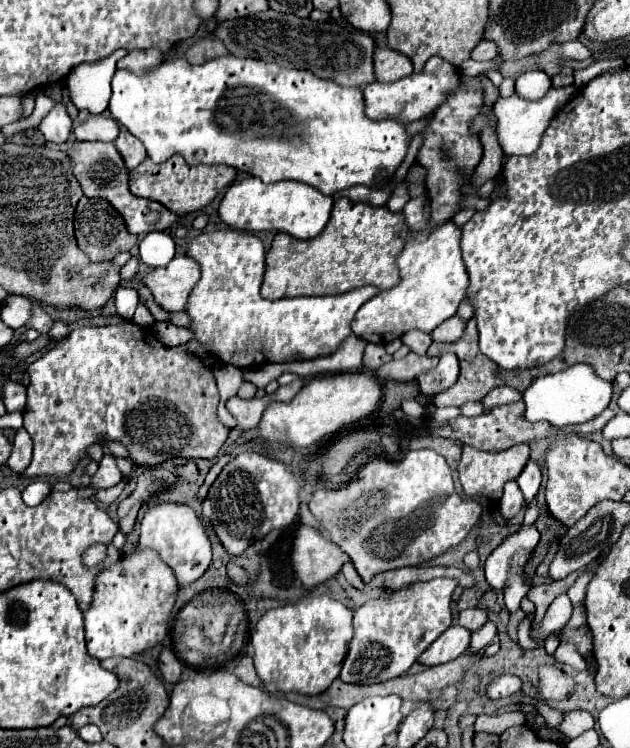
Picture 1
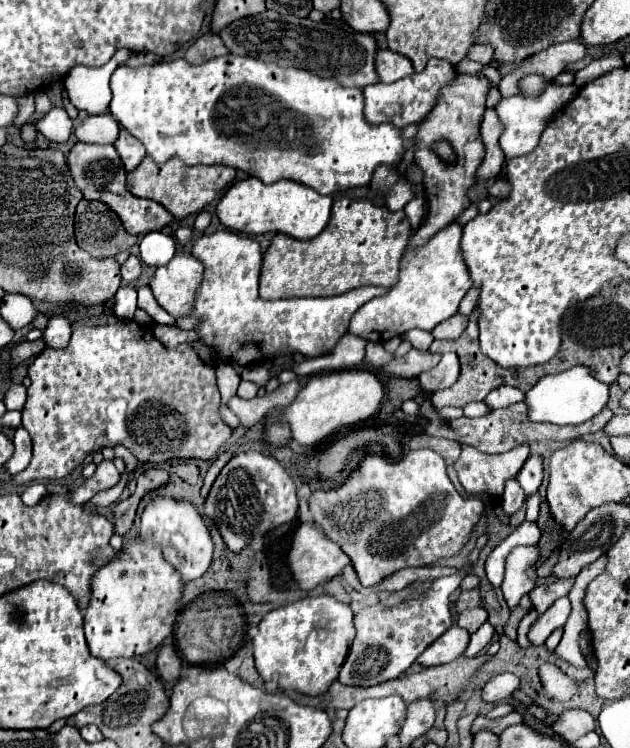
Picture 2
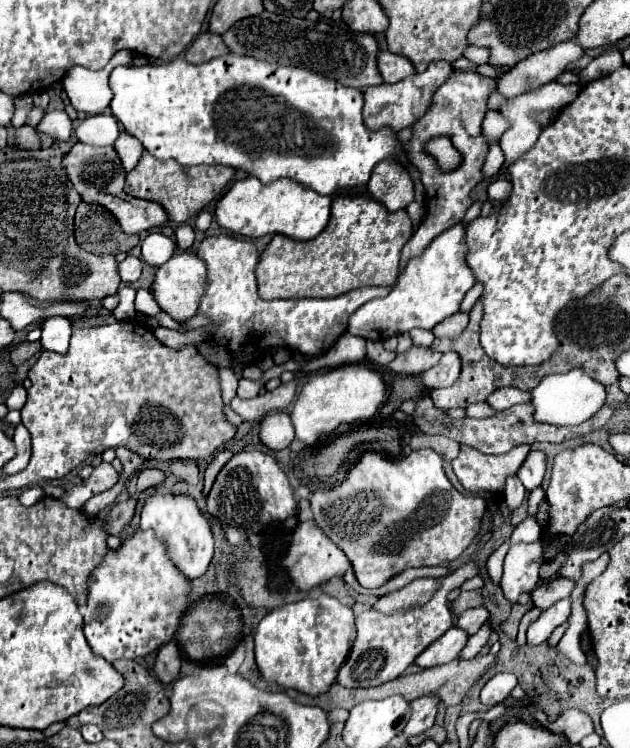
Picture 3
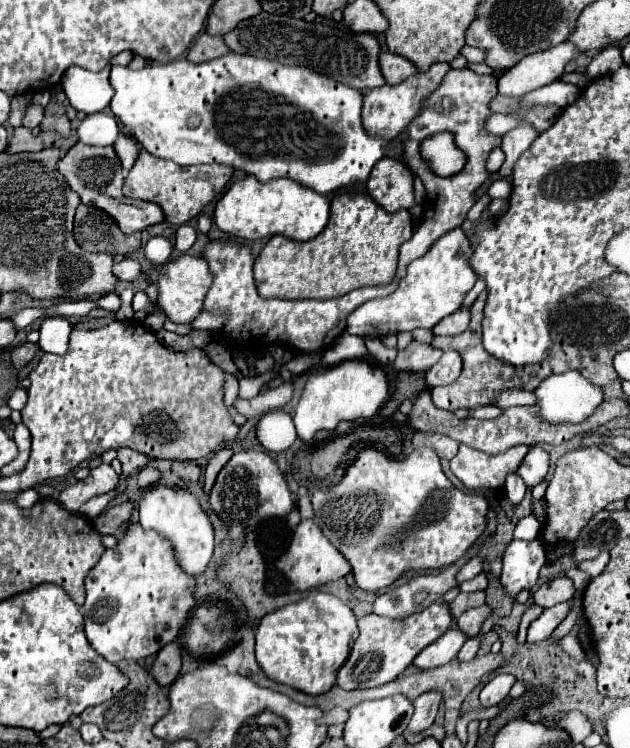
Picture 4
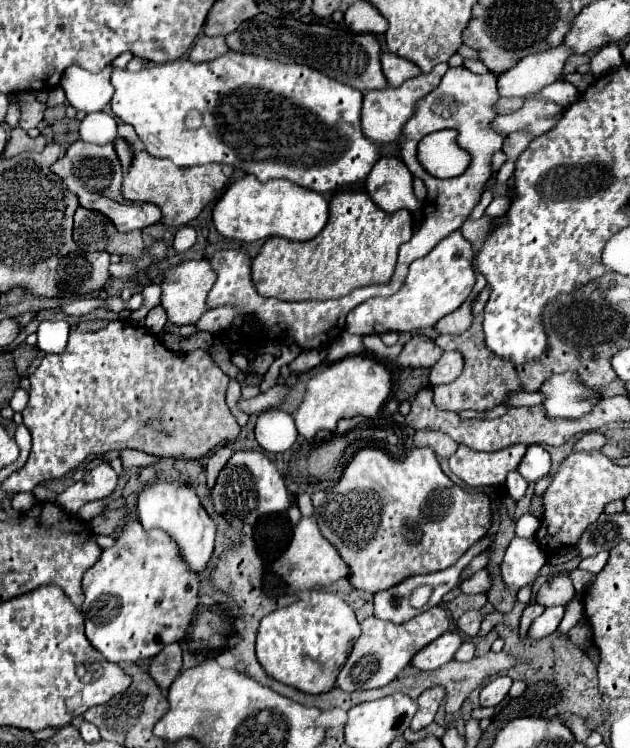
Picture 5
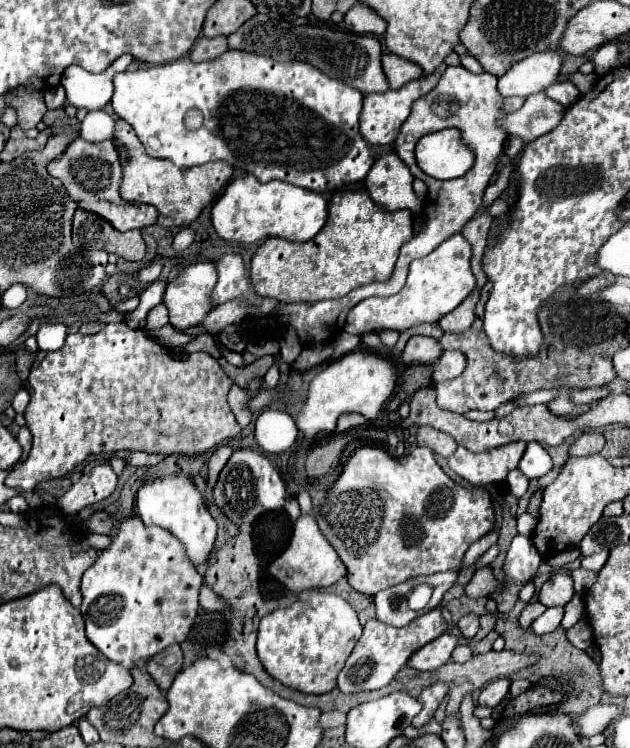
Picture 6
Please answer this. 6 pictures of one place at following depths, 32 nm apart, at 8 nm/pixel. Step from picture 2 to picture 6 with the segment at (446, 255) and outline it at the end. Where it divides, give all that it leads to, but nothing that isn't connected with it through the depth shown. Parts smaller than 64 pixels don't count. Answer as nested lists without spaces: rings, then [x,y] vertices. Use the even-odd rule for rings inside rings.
[[[462,234],[448,238],[442,242],[434,252],[430,252],[424,258],[418,258],[410,264],[406,286],[390,296],[390,298],[368,298],[360,304],[356,304],[346,318],[346,332],[348,334],[368,334],[378,330],[398,330],[404,332],[416,324],[424,322],[438,322],[442,316],[452,312],[476,286],[476,278],[470,270],[470,258],[472,248],[464,240]]]

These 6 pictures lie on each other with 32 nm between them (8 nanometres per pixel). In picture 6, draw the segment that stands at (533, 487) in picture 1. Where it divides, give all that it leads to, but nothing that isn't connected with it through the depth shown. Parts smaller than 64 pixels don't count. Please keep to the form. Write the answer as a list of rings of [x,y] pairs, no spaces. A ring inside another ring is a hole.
[[[532,442],[526,446],[526,452],[518,464],[518,468],[532,480],[532,478],[540,478],[544,476],[550,468],[552,468],[552,458],[546,452],[544,446],[540,446],[538,442]]]

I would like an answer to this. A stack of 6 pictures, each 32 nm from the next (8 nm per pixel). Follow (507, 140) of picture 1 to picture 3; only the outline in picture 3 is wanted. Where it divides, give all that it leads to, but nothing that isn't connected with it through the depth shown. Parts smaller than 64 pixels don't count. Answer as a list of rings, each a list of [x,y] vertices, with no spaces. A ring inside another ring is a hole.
[[[550,82],[550,84],[546,84],[546,86],[540,86],[540,88],[532,90],[532,92],[526,92],[526,94],[522,94],[522,96],[516,96],[516,98],[508,100],[508,104],[500,110],[500,112],[512,122],[510,130],[506,130],[506,132],[502,134],[502,138],[500,138],[500,148],[502,148],[502,152],[506,154],[506,162],[504,162],[502,174],[506,174],[506,172],[508,172],[508,166],[510,166],[516,158],[520,158],[524,152],[528,152],[528,150],[534,146],[536,138],[540,136],[542,128],[538,126],[538,122],[534,120],[534,116],[540,114],[540,112],[544,112],[544,110],[554,110],[554,108],[558,110],[558,108],[568,106],[572,100],[576,100],[578,92],[580,92],[580,86],[578,86],[578,84]]]

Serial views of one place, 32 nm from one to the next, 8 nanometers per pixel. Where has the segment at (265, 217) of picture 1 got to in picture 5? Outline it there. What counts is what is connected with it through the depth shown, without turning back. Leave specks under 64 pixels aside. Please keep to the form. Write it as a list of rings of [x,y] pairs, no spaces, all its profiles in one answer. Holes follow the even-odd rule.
[[[252,174],[232,182],[212,210],[216,230],[230,240],[254,242],[270,236],[282,236],[296,242],[314,238],[328,220],[328,200],[308,188],[296,186],[288,180],[260,182]]]

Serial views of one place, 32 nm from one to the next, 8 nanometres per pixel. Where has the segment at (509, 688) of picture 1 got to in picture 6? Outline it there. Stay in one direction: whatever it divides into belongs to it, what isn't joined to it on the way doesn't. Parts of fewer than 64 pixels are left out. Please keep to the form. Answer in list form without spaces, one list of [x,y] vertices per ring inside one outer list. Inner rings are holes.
[[[498,678],[494,682],[490,682],[478,696],[478,706],[488,706],[488,708],[494,708],[502,702],[502,698],[506,696],[510,688],[510,680],[508,678]]]

